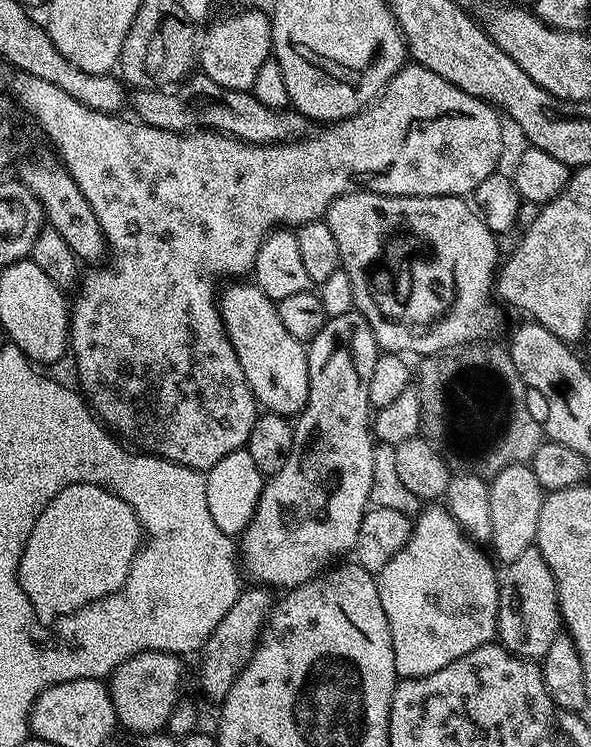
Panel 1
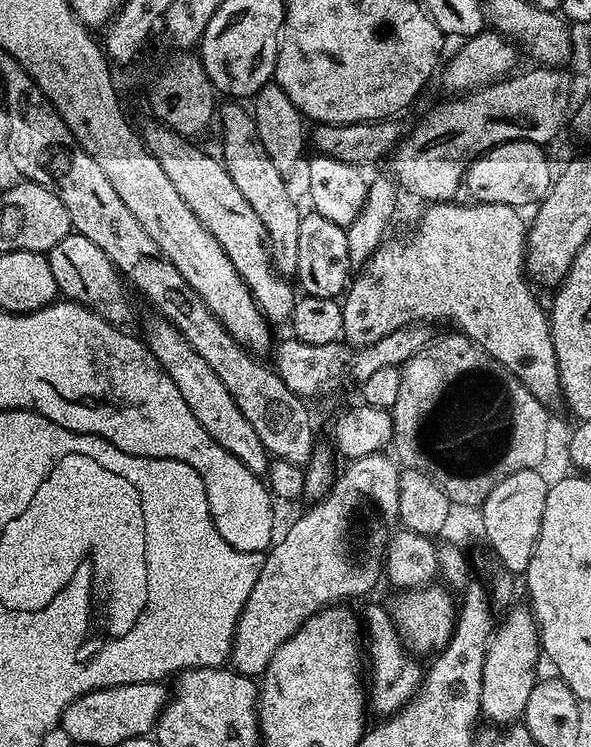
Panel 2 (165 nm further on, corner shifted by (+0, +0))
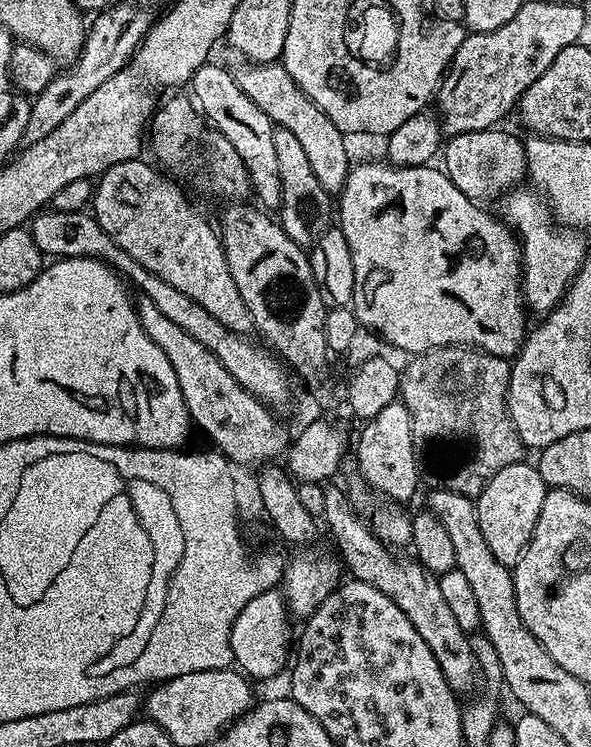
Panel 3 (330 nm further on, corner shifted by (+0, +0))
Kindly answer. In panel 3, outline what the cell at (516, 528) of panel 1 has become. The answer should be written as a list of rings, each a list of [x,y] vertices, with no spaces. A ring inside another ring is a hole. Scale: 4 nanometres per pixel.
[[[521,462],[498,470],[498,474],[494,474],[494,478],[490,478],[479,496],[475,497],[482,538],[486,538],[486,546],[490,546],[498,562],[515,566],[522,558],[524,547],[534,534],[538,514],[542,514],[545,491],[546,485],[539,467],[535,463]]]

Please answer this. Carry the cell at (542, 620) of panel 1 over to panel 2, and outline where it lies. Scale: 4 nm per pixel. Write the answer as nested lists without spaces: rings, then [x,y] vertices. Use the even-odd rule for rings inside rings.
[[[528,606],[516,607],[509,607],[504,621],[495,625],[492,639],[488,641],[486,662],[482,662],[480,715],[492,726],[510,726],[523,717],[530,690],[534,690],[538,679],[536,667],[540,660],[542,664],[540,629],[536,626],[532,609]]]

